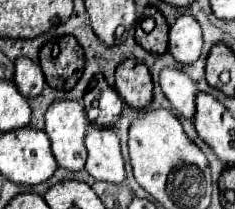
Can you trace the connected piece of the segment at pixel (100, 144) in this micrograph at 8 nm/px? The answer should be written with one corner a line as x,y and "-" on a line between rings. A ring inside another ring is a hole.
89,125
85,133
85,147
89,151
85,169
97,181
109,181
109,183
125,181
125,167
115,127
105,127
101,131
101,127

